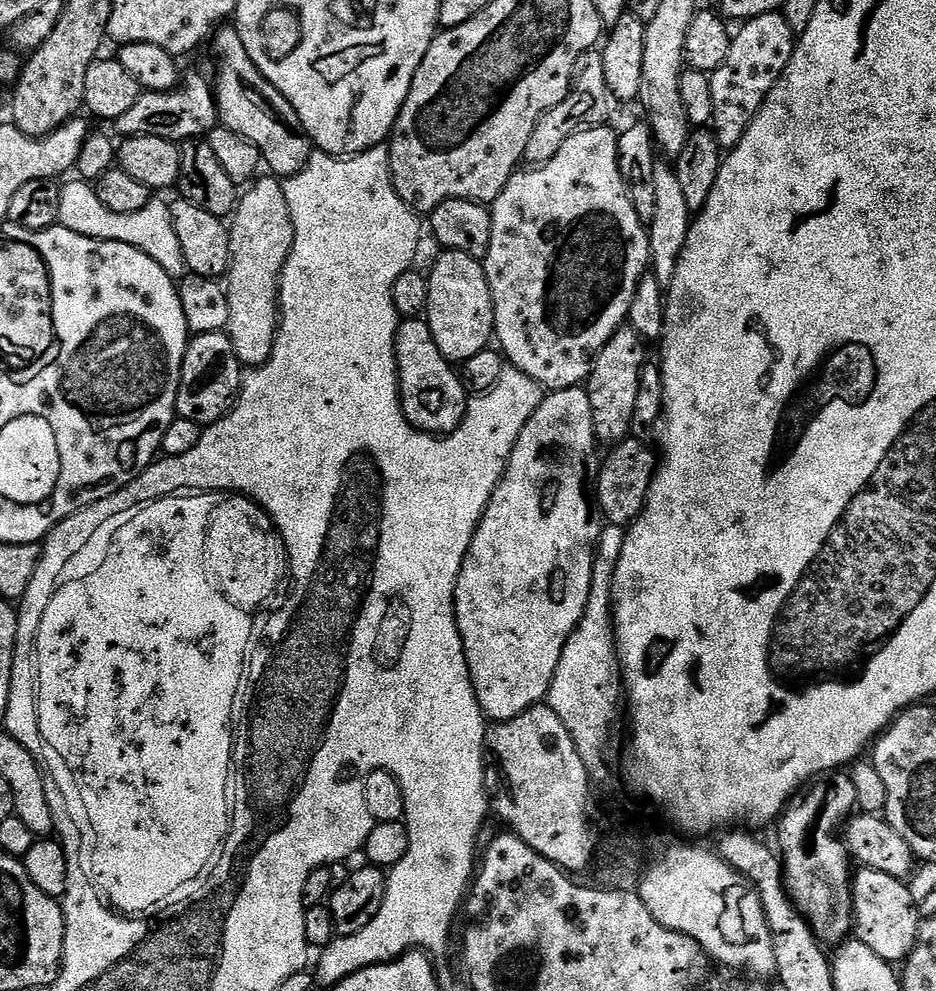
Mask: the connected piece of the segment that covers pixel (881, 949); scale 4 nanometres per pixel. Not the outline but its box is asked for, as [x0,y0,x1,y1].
[850,866,920,962]

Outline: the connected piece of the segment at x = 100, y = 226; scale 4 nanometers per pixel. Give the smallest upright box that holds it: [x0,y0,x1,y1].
[59,178,185,278]

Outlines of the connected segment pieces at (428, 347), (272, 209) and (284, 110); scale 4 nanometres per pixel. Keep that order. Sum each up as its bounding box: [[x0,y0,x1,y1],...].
[[396,318,470,436],[226,179,294,368],[211,27,314,177]]

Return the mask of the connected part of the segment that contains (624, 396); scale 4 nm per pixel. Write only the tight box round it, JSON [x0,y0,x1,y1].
[586,326,646,446]

